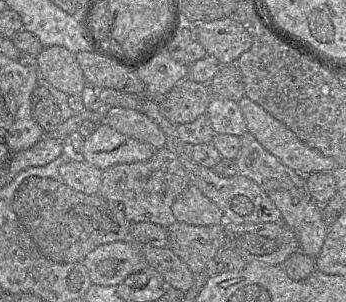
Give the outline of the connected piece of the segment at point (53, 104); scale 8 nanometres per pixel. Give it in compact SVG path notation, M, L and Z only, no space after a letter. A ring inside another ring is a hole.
M38 84L33 89L30 103L33 119L45 132L55 129L64 121L58 102L46 89L45 85Z

